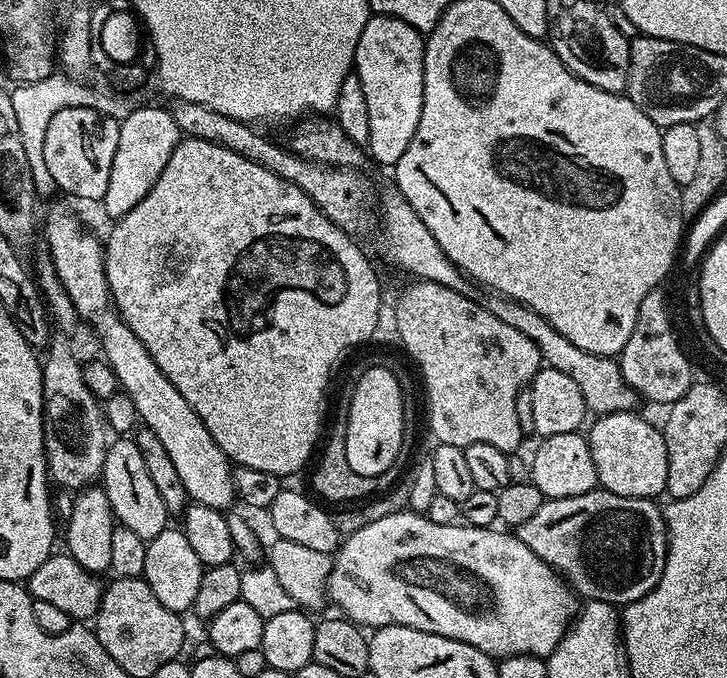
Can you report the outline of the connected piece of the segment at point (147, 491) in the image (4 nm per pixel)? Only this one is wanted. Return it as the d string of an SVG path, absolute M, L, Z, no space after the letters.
M116 438L116 441L113 439L107 445L102 473L102 487L106 498L110 498L112 513L116 515L119 527L134 530L134 534L138 534L138 538L142 538L145 542L153 540L158 534L162 534L164 528L169 527L168 511L166 506L162 506L162 497L158 495L158 489L154 487L154 482L146 470L146 462L142 459L142 450L138 450L135 439Z

